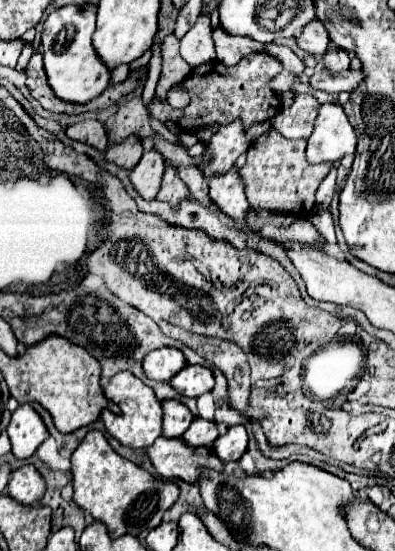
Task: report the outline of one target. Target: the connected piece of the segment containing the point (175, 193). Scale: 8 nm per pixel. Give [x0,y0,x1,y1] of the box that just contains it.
[156,174,190,208]

